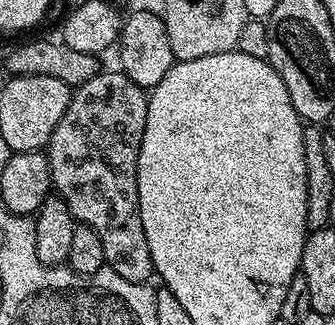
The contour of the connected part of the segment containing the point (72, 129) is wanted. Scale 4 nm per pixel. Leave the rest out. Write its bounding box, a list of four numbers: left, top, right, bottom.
[46,73,154,284]

